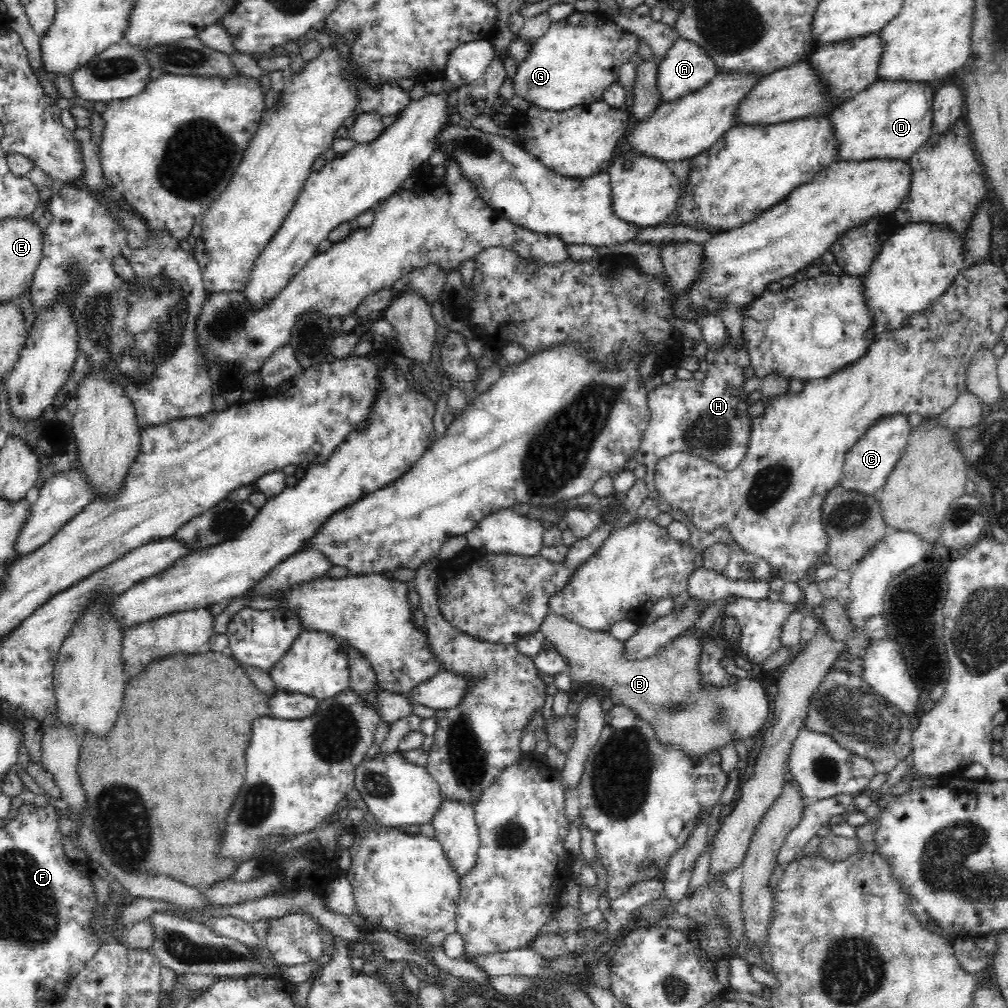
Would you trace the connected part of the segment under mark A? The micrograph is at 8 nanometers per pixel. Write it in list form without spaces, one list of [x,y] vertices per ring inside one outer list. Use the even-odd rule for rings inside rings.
[[[679,39],[657,68],[657,90],[664,103],[704,88],[716,76],[717,66],[701,46]]]

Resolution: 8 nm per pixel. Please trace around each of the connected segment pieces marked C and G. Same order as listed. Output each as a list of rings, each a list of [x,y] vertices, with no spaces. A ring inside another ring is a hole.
[[[895,414],[883,417],[864,432],[864,436],[845,454],[842,478],[839,485],[847,490],[858,491],[861,494],[875,494],[886,484],[886,480],[894,465],[900,460],[909,443],[912,432],[908,416]]]
[[[574,11],[567,18],[552,22],[547,34],[533,44],[522,64],[517,66],[513,77],[515,94],[536,104],[541,110],[556,112],[602,101],[603,92],[611,84],[618,83],[620,66],[630,62],[632,56],[638,53],[638,41],[640,38],[620,28],[604,14]]]

